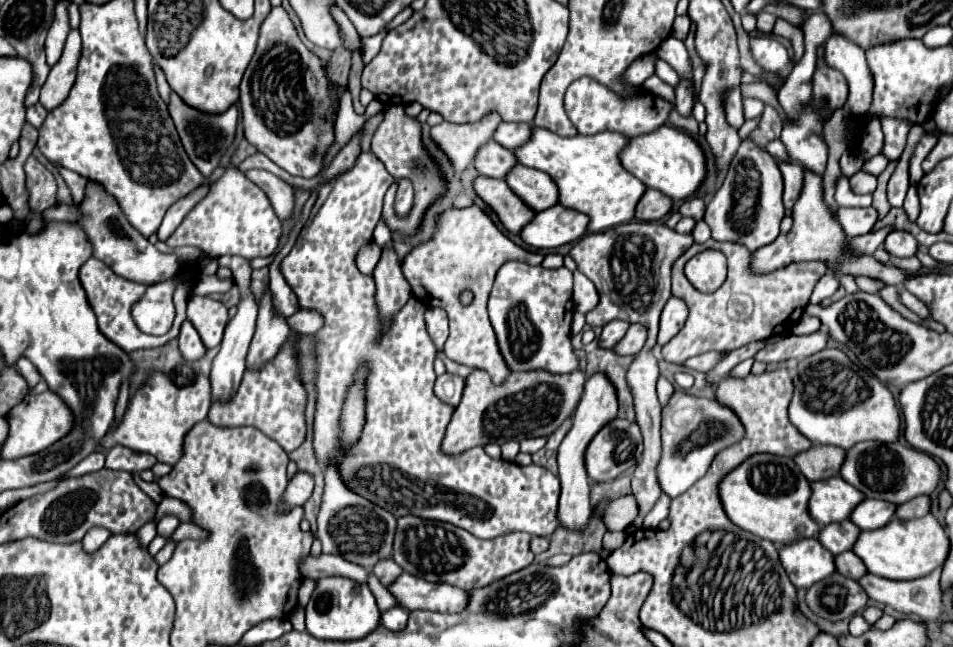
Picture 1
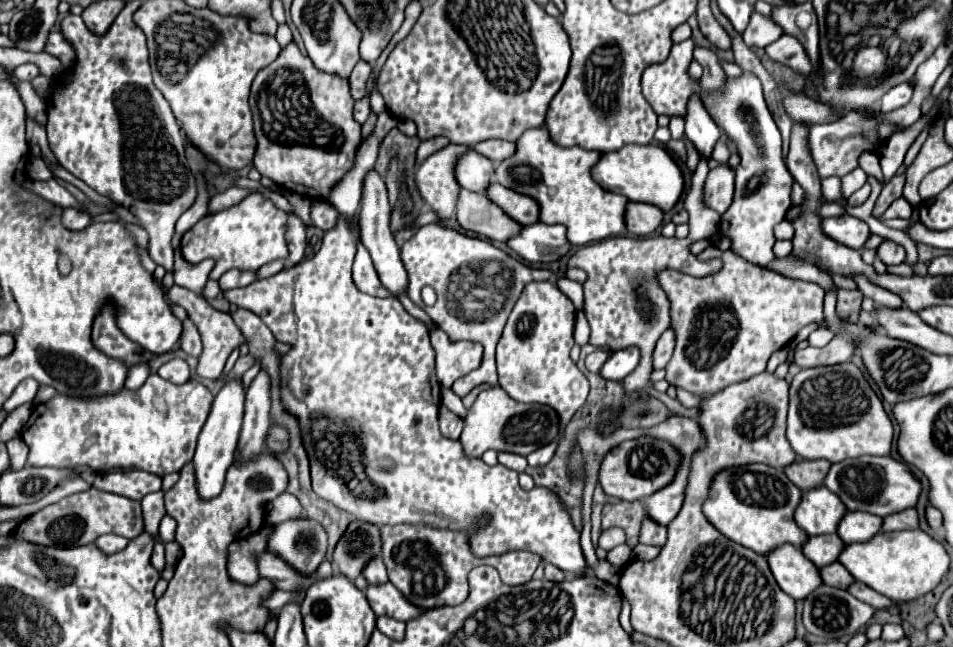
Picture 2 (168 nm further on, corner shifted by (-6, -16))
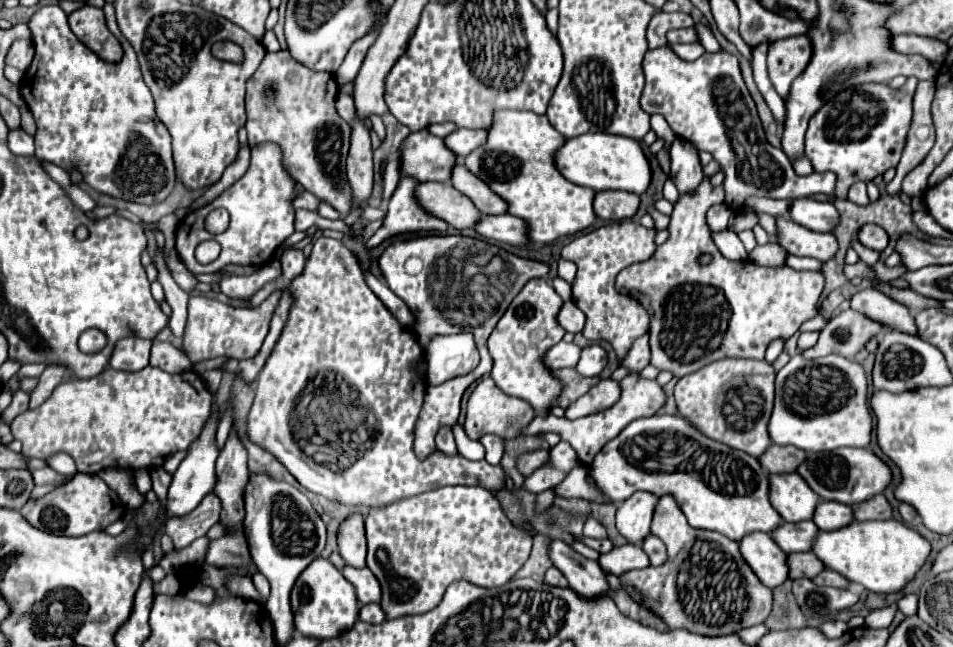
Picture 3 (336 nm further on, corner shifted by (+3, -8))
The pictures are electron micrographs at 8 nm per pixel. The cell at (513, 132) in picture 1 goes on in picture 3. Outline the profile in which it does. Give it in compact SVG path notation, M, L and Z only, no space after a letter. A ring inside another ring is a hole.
M454 130L450 136L444 138L446 146L456 152L460 158L466 158L470 152L474 152L474 148L480 148L482 144L486 144L488 132L486 130Z

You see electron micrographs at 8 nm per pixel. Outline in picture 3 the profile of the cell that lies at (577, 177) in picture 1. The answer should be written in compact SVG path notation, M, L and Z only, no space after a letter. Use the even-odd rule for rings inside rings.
M502 110L494 116L494 128L488 132L486 144L464 158L466 168L510 204L510 214L530 222L532 242L548 244L562 236L582 232L596 222L592 206L596 192L572 184L556 168L554 154L564 146L564 142L564 136L550 128L546 116Z

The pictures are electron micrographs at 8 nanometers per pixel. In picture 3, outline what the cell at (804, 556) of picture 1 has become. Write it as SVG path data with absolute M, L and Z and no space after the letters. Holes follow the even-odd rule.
M752 532L740 542L742 556L754 568L756 576L768 588L776 588L790 578L788 554L774 542L774 538L766 532Z

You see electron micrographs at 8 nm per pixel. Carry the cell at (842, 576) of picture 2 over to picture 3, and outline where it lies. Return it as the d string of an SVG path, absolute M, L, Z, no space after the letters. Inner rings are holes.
M804 552L804 554L788 554L788 564L790 564L790 578L816 578L826 566L814 552Z

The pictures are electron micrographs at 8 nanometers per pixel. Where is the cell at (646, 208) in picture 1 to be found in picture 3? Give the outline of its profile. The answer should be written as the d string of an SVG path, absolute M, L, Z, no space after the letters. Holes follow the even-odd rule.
M622 190L598 192L594 198L594 212L604 220L632 218L638 212L638 208L640 208L640 196Z

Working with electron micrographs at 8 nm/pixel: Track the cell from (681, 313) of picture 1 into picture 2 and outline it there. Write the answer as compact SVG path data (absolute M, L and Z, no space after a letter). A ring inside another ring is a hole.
M665 330L653 350L653 368L655 370L661 370L667 366L667 362L671 360L673 348L675 348L675 334L673 334L673 330Z

